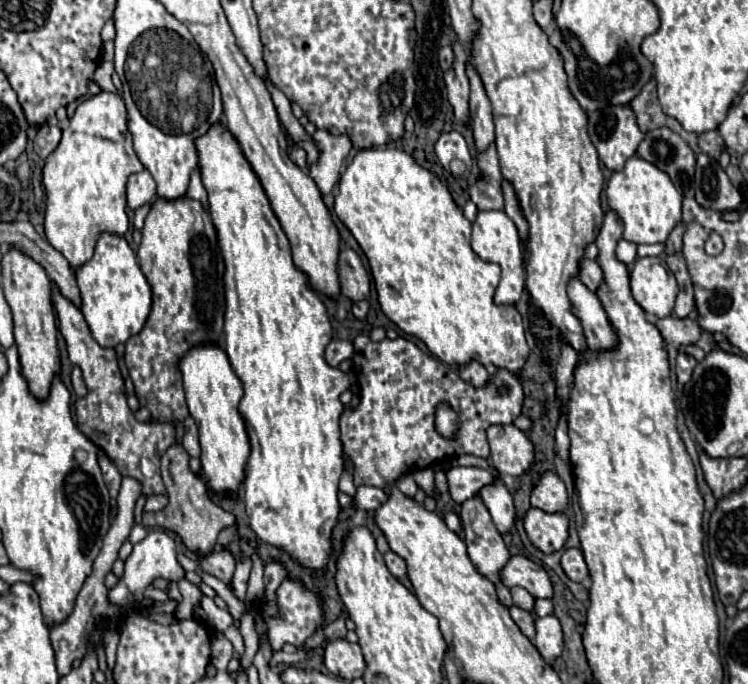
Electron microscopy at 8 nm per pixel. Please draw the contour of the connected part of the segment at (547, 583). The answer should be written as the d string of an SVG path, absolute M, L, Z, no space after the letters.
M511 556L511 560L501 572L501 580L509 588L525 588L533 598L553 598L553 584L547 572L525 556Z

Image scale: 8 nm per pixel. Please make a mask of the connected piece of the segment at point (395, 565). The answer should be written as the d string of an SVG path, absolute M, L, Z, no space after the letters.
M387 552L385 556L385 564L387 564L387 568L389 568L389 572L395 576L395 578L401 578L401 576L405 576L405 562L403 562L403 558L399 558L395 552Z

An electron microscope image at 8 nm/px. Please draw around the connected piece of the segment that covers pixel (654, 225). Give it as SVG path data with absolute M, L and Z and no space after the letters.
M631 156L621 172L613 172L607 186L609 208L623 222L623 238L633 244L665 242L677 222L681 222L681 200L683 196L675 190L669 176L639 156Z

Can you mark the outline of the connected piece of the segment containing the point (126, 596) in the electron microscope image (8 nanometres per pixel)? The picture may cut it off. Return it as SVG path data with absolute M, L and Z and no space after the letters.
M149 532L147 538L143 538L141 542L137 542L133 546L131 556L125 560L125 574L109 590L109 600L113 604L117 604L117 606L127 606L127 604L137 606L143 600L143 590L155 578L165 578L165 580L179 580L179 578L183 578L183 568L177 562L175 542L173 542L173 538L167 532Z

